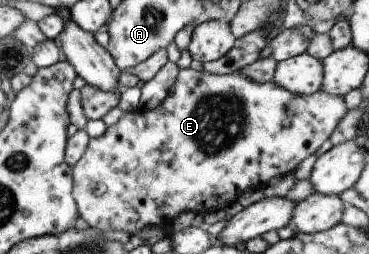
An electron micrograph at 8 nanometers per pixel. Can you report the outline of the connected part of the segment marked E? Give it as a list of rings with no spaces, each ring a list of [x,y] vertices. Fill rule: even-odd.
[[[177,69],[173,89],[154,109],[143,111],[138,108],[128,113],[123,112],[117,123],[106,127],[103,135],[88,139],[85,152],[71,168],[72,197],[77,207],[78,217],[83,219],[89,228],[95,228],[99,232],[125,231],[131,236],[145,227],[168,227],[177,215],[185,211],[207,213],[209,210],[223,209],[236,202],[238,196],[248,189],[263,188],[272,177],[282,176],[293,171],[298,163],[314,154],[321,147],[321,144],[329,138],[347,111],[343,98],[327,95],[321,91],[298,96],[285,91],[285,89],[279,89],[273,82],[257,83],[251,81],[238,71],[227,75],[209,75],[209,73],[204,74],[190,69]]]

